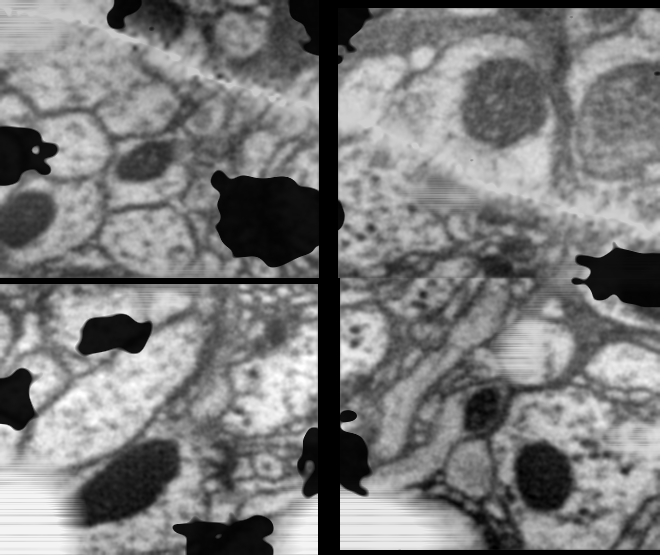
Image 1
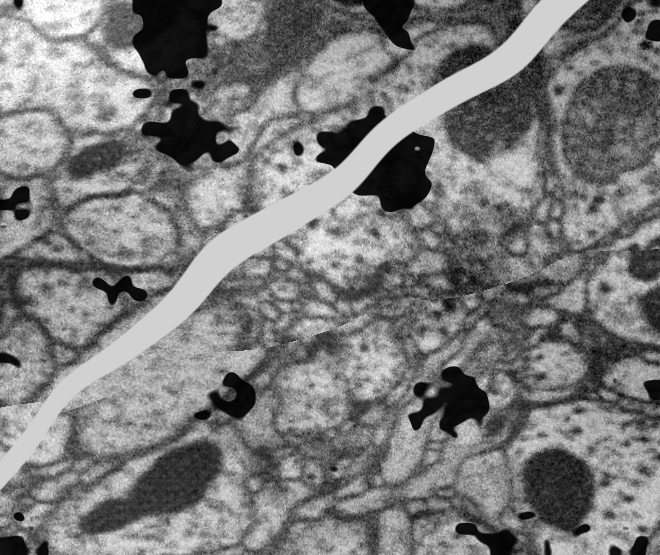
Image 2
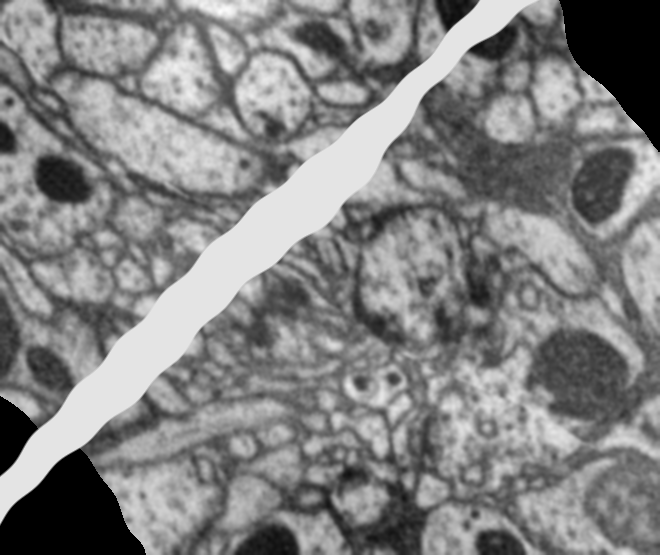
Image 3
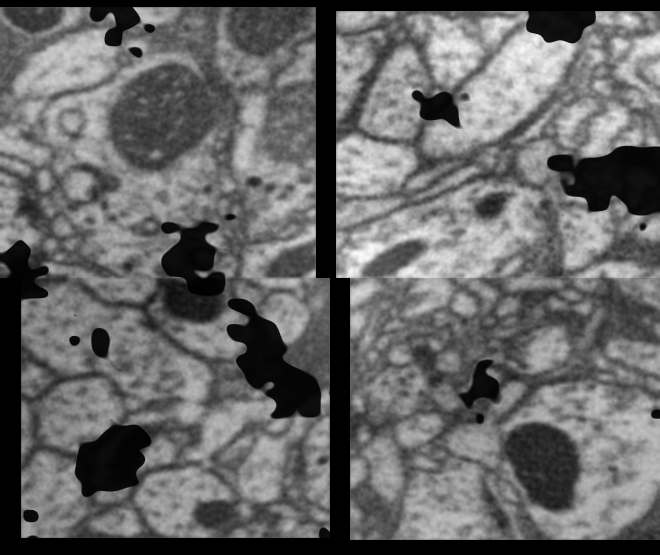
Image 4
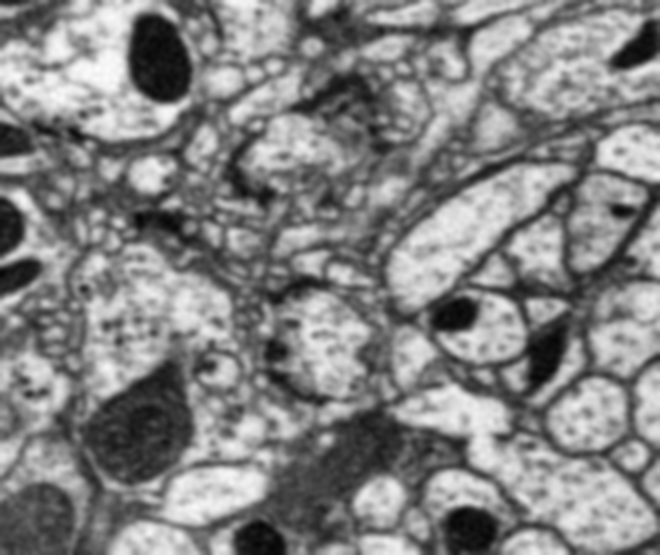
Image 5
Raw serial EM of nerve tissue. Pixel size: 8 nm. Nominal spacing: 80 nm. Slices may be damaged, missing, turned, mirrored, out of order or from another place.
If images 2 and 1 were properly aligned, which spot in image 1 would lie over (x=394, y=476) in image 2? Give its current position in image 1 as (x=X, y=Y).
(x=385, y=459)

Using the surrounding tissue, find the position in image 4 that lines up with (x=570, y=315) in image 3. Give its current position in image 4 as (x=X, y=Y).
(x=108, y=89)

